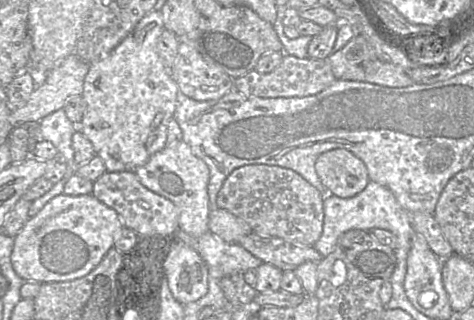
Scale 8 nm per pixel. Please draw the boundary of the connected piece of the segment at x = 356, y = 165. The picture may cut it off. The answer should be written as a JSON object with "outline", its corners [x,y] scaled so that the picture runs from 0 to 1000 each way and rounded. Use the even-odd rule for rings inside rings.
{"outline":[[[730,466],[679,478],[667,500],[665,534],[679,578],[724,622],[755,609],[781,569],[768,506]]]}

